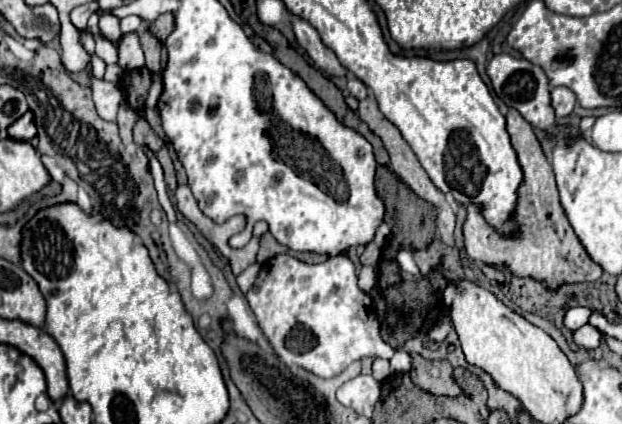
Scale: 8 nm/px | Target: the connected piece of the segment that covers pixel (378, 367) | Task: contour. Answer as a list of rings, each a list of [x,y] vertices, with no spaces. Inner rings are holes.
[[[376,358],[374,364],[372,364],[372,376],[376,380],[388,378],[390,376],[390,362],[388,360],[382,360],[382,358]]]

